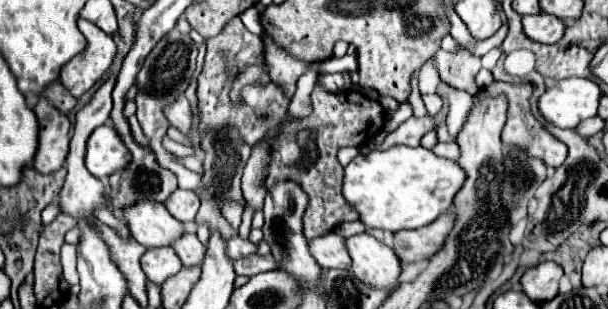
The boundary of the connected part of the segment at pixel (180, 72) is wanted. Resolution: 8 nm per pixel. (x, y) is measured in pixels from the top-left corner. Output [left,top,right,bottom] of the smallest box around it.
[136,29,204,193]

